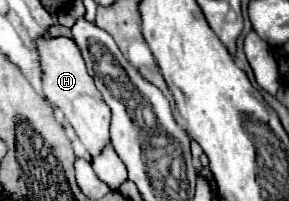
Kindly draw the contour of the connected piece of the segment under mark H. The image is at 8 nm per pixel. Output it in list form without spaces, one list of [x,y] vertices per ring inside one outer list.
[[[47,31],[37,37],[37,51],[41,55],[39,69],[41,69],[41,83],[45,97],[65,113],[65,119],[75,129],[77,137],[85,145],[91,155],[97,155],[103,145],[109,143],[109,121],[111,111],[105,105],[101,93],[97,91],[93,79],[89,77],[81,51],[77,49],[75,41],[69,37],[51,37]]]

